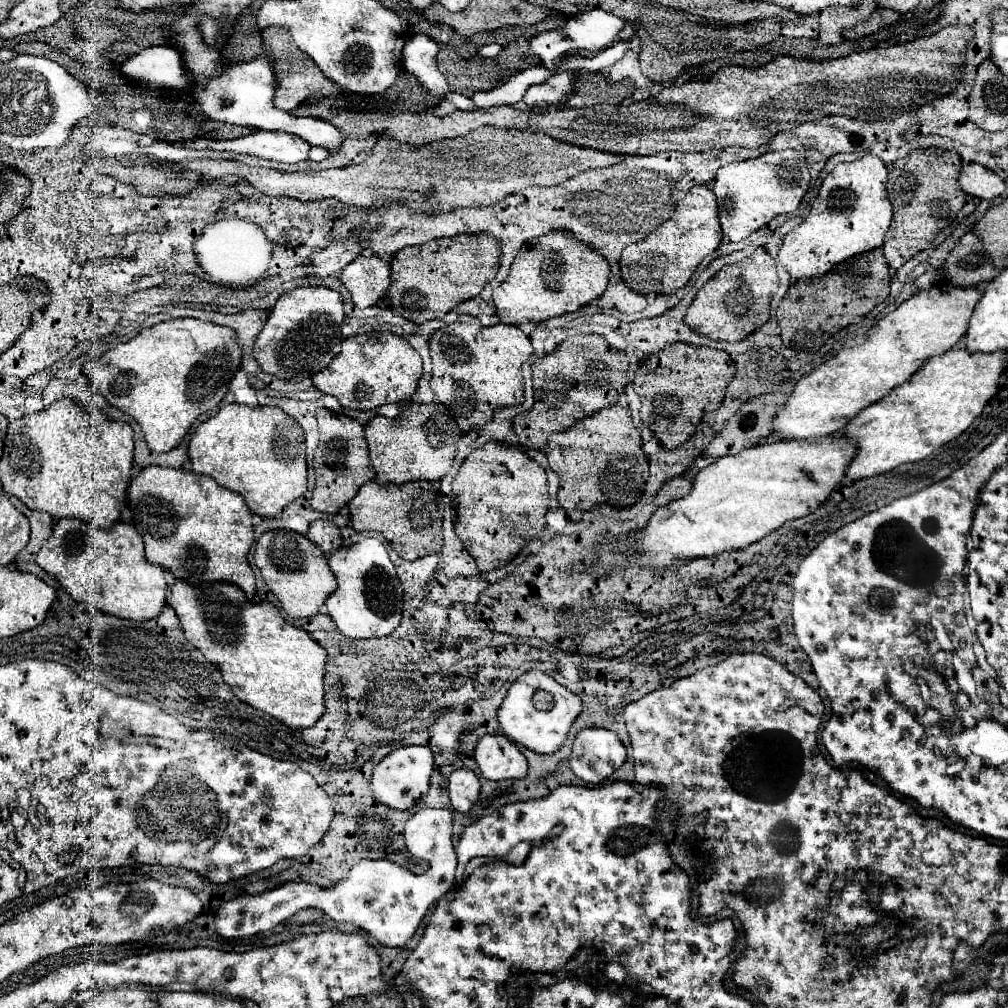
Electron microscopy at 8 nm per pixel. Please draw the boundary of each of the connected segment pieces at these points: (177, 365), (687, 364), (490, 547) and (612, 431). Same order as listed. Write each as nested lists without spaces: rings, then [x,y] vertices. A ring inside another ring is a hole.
[[[175,318],[159,322],[151,328],[143,328],[129,342],[117,344],[97,360],[87,362],[83,366],[83,372],[89,376],[93,390],[103,394],[109,404],[121,408],[137,420],[149,448],[153,448],[155,452],[169,452],[183,440],[199,414],[213,410],[225,398],[229,382],[239,370],[243,354],[243,348],[237,344],[235,334],[237,332],[229,326],[219,326],[199,318]]]
[[[685,342],[669,344],[657,354],[661,354],[661,370],[669,370],[671,394],[675,396],[641,396],[641,398],[665,398],[665,438],[661,432],[653,430],[653,434],[657,440],[661,438],[661,444],[665,448],[677,448],[685,444],[687,438],[695,432],[705,412],[717,410],[721,406],[725,388],[735,376],[735,364],[723,350],[711,350],[707,346],[693,346]]]
[[[497,440],[473,450],[453,480],[451,514],[457,536],[477,560],[479,570],[505,566],[525,544],[527,536],[537,538],[545,530],[549,492],[545,470],[527,452]]]
[[[619,402],[575,422],[565,432],[551,434],[547,460],[551,470],[561,478],[557,496],[571,520],[581,520],[585,510],[601,502],[609,502],[617,508],[639,502],[649,478],[649,462],[641,448],[641,432],[633,424],[631,408]]]

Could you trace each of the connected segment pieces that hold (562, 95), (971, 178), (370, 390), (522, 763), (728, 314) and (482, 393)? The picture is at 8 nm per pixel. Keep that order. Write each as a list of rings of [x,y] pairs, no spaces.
[[[563,72],[556,75],[545,84],[535,84],[527,90],[523,102],[527,106],[541,106],[541,104],[561,104],[575,93],[575,74]]]
[[[965,162],[959,176],[959,186],[969,196],[977,196],[983,200],[997,198],[1005,192],[1005,182],[989,168],[977,162]]]
[[[369,330],[343,340],[341,352],[331,360],[327,368],[313,376],[313,384],[335,396],[343,408],[369,410],[381,404],[399,402],[409,398],[421,378],[421,356],[401,336],[383,330]]]
[[[485,734],[475,746],[475,762],[487,780],[523,778],[527,760],[519,748],[503,734]]]
[[[759,246],[751,256],[743,258],[741,262],[721,268],[699,288],[687,310],[685,322],[699,334],[705,334],[713,340],[743,340],[769,320],[769,308],[777,288],[777,262],[763,246]]]
[[[463,314],[457,322],[433,332],[429,346],[431,346],[431,358],[433,358],[431,388],[437,396],[437,402],[445,404],[451,410],[453,418],[457,420],[463,432],[469,432],[473,428],[483,428],[485,422],[493,416],[495,408],[523,402],[521,366],[533,354],[533,346],[531,346],[531,340],[519,330],[519,326],[501,326],[501,324],[481,326],[479,318]]]

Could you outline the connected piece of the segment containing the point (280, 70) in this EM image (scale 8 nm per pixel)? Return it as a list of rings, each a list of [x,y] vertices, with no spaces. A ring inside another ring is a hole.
[[[269,26],[269,28],[263,30],[261,36],[263,36],[263,40],[267,40],[271,44],[273,54],[275,54],[275,78],[277,78],[277,98],[275,98],[275,104],[277,104],[277,108],[289,112],[289,110],[297,108],[303,100],[307,100],[313,94],[319,94],[319,96],[335,96],[335,94],[341,92],[341,88],[333,80],[329,80],[319,70],[319,66],[305,52],[301,52],[295,46],[295,42],[291,40],[289,30]]]

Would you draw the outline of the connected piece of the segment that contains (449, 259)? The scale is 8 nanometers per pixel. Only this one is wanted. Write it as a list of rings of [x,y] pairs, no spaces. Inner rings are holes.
[[[489,232],[471,236],[459,234],[453,238],[429,240],[421,246],[403,248],[391,260],[391,286],[387,290],[389,306],[417,324],[439,318],[453,310],[459,302],[477,296],[497,276],[499,260],[501,242],[493,240]]]

